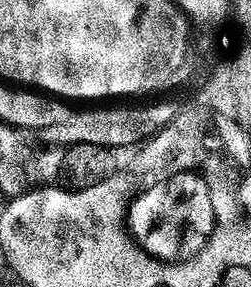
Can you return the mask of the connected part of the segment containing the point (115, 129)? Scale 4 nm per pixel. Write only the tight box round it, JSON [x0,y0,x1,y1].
[31,99,181,149]

